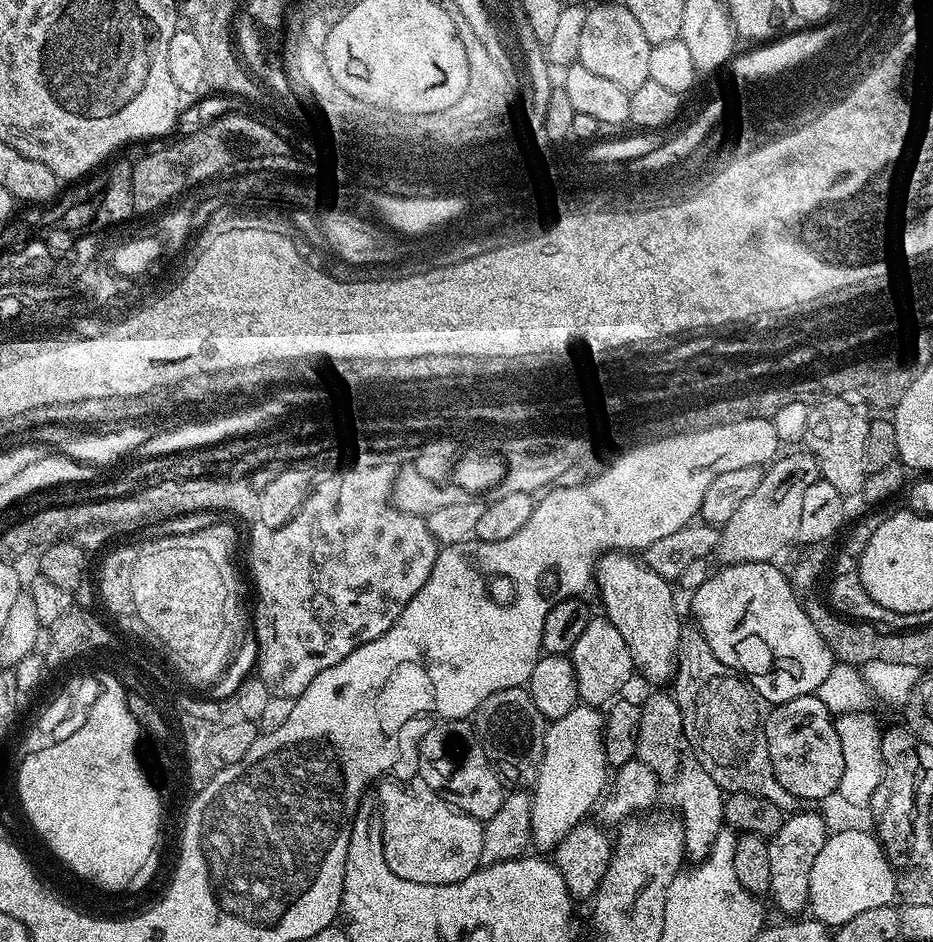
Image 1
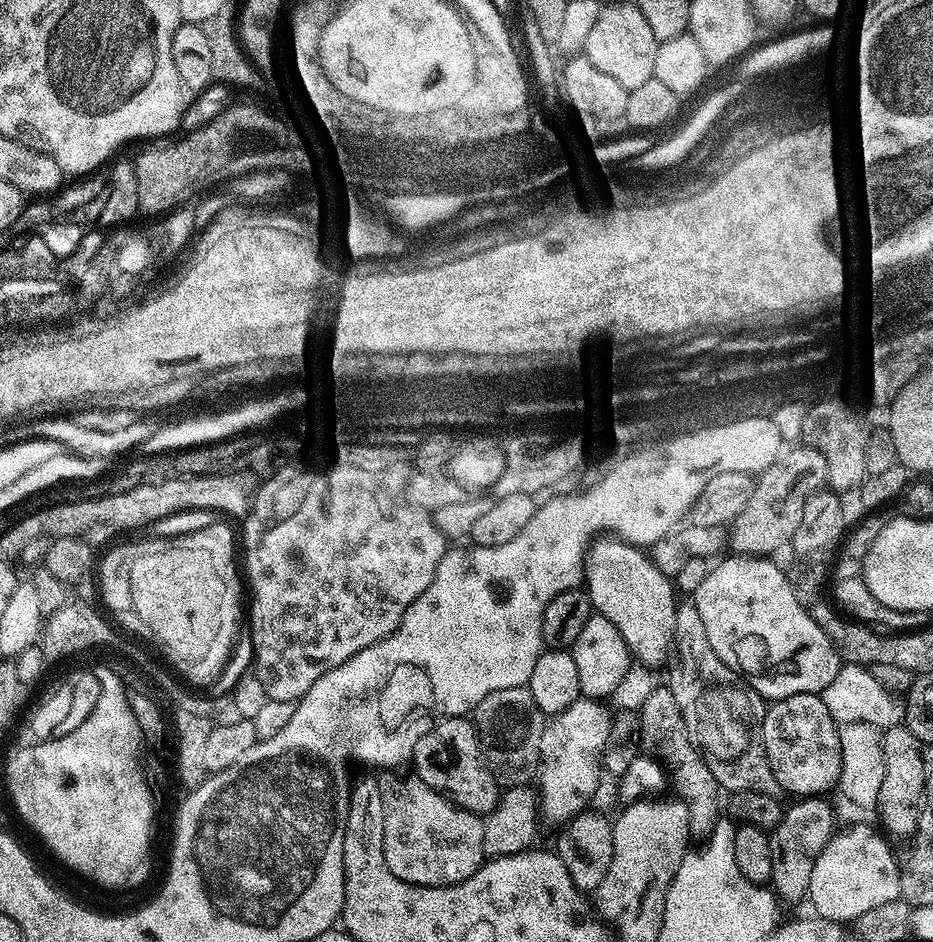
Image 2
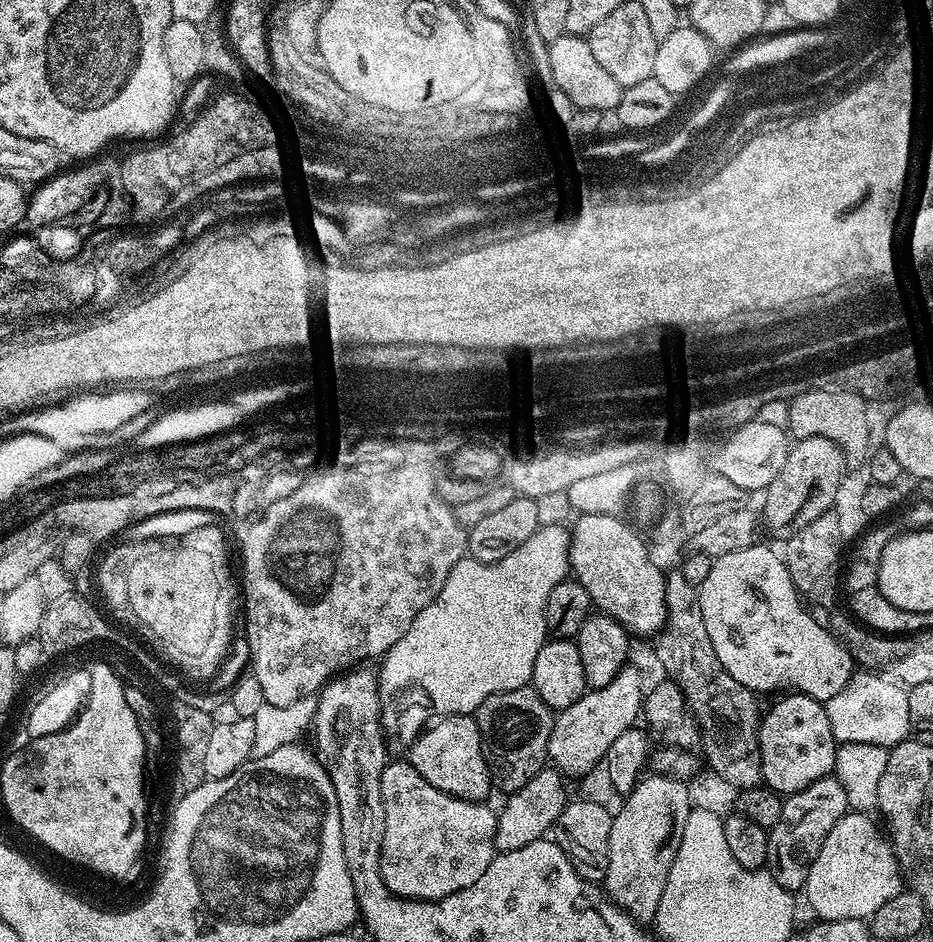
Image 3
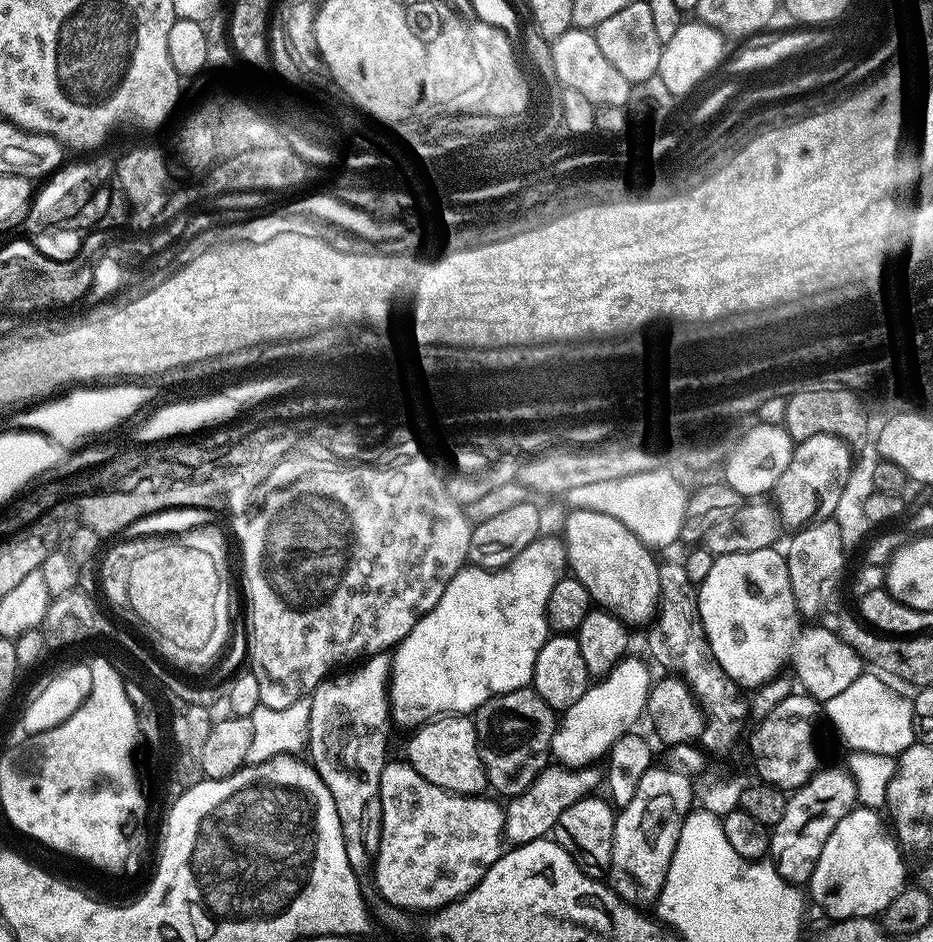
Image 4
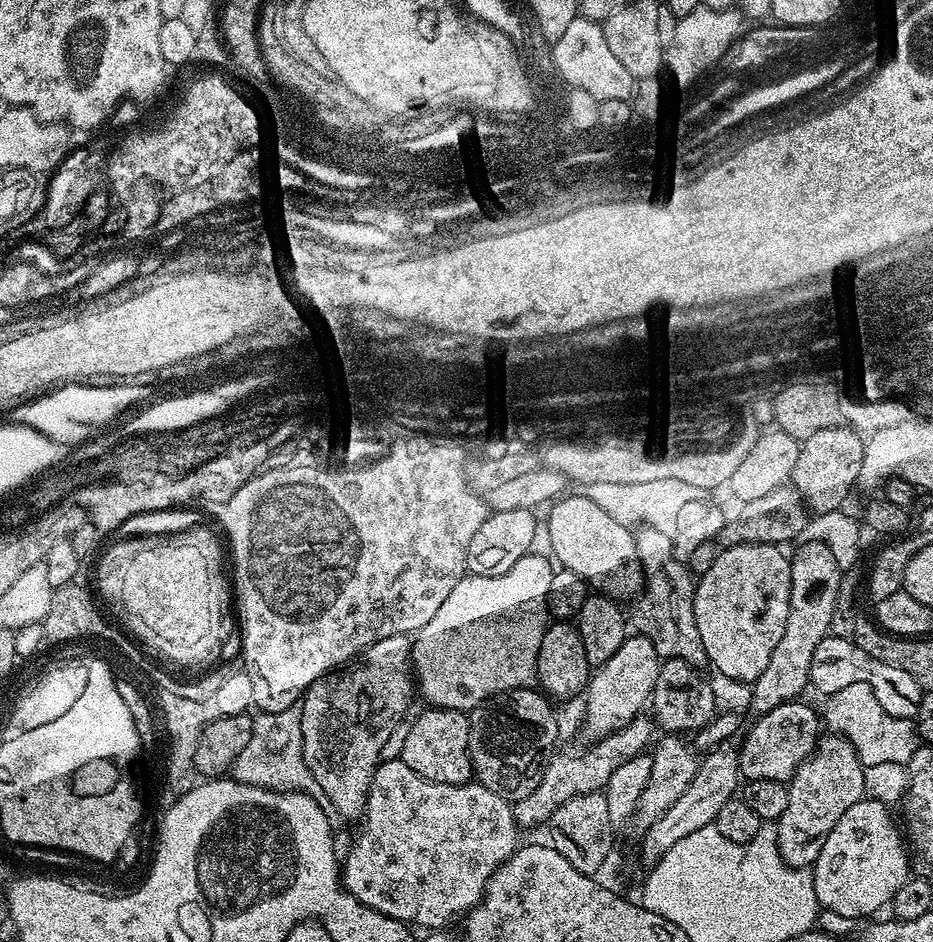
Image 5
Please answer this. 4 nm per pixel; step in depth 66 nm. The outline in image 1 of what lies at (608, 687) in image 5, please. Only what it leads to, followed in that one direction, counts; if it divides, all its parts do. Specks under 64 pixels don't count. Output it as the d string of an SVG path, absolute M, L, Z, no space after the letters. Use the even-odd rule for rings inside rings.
M578 704L570 713L545 727L543 756L534 777L536 786L531 795L531 830L535 847L555 849L569 830L581 823L590 808L593 809L601 799L608 784L603 717L599 709Z

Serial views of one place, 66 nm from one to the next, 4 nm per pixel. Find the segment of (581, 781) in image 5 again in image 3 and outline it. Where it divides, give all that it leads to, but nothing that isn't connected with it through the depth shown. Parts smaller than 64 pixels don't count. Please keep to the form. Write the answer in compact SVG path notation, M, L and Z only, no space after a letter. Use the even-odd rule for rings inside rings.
M545 766L541 772L534 774L526 786L517 792L507 793L504 809L499 809L496 817L496 850L497 853L510 850L522 850L530 842L545 839L555 829L556 820L570 802L568 788L564 785L565 777L555 767Z

